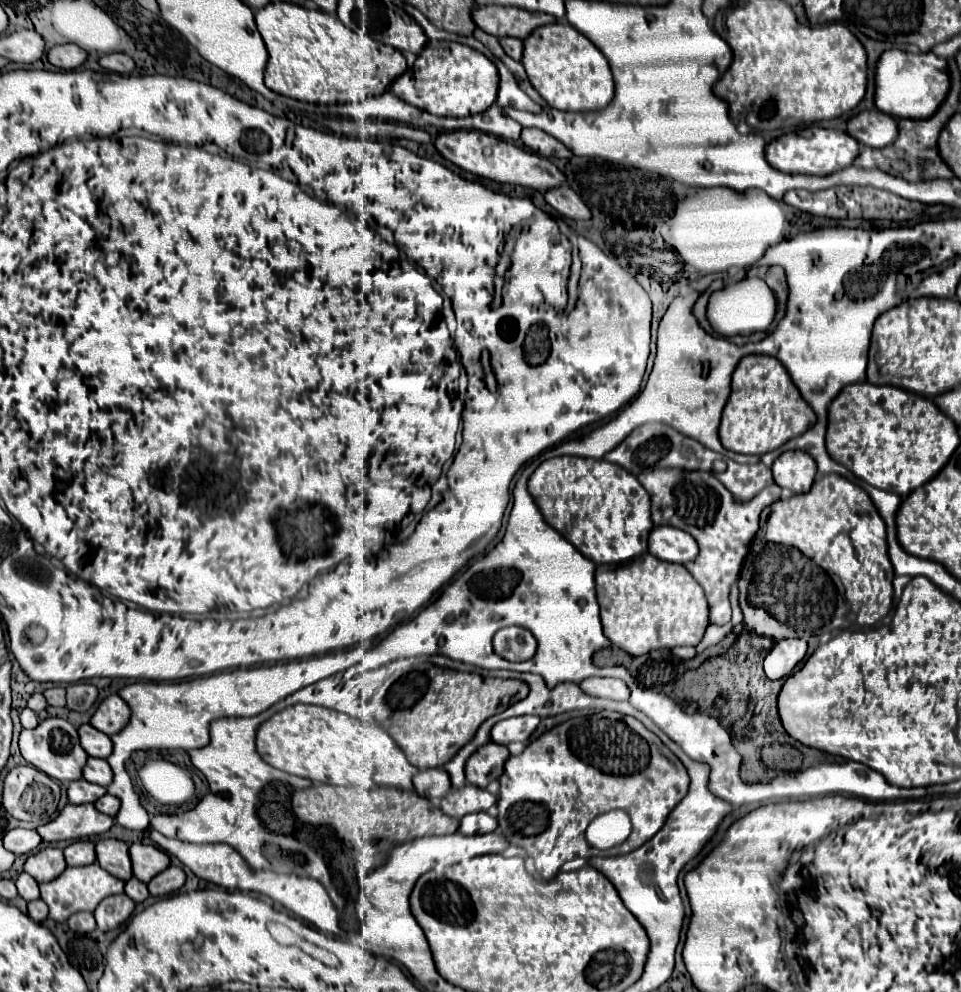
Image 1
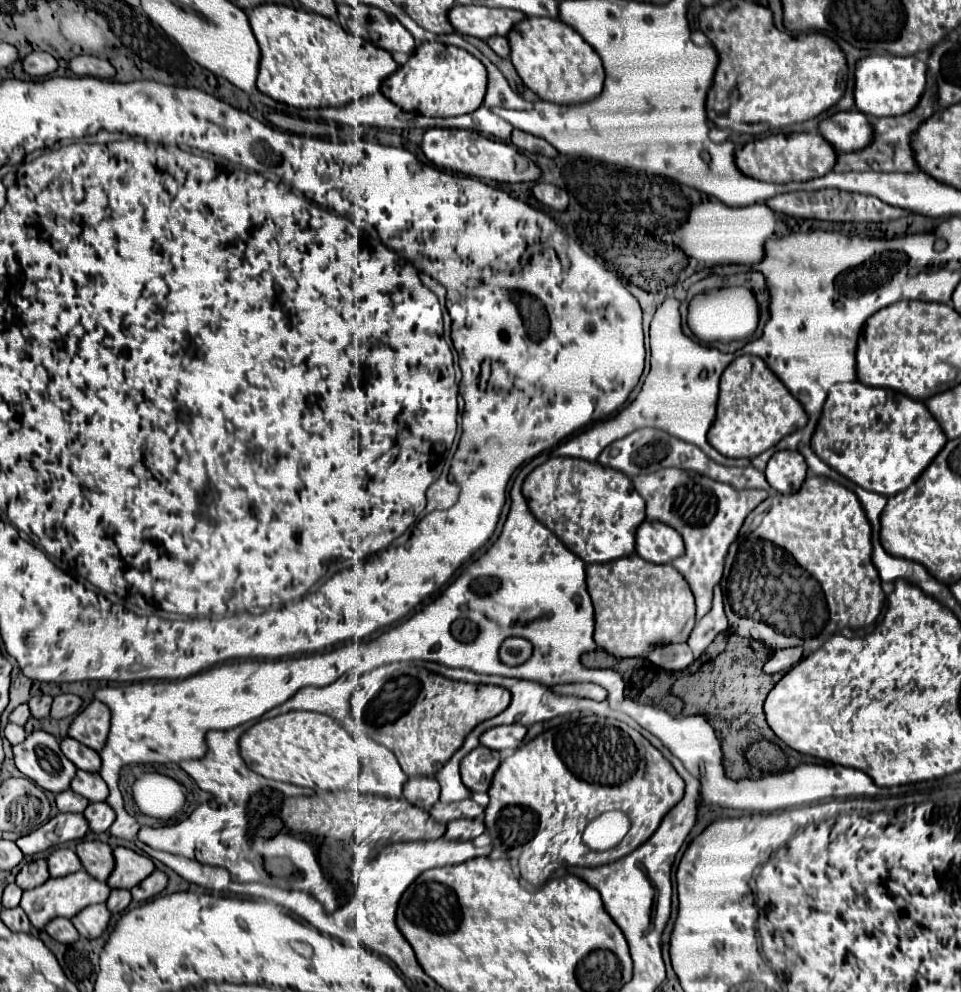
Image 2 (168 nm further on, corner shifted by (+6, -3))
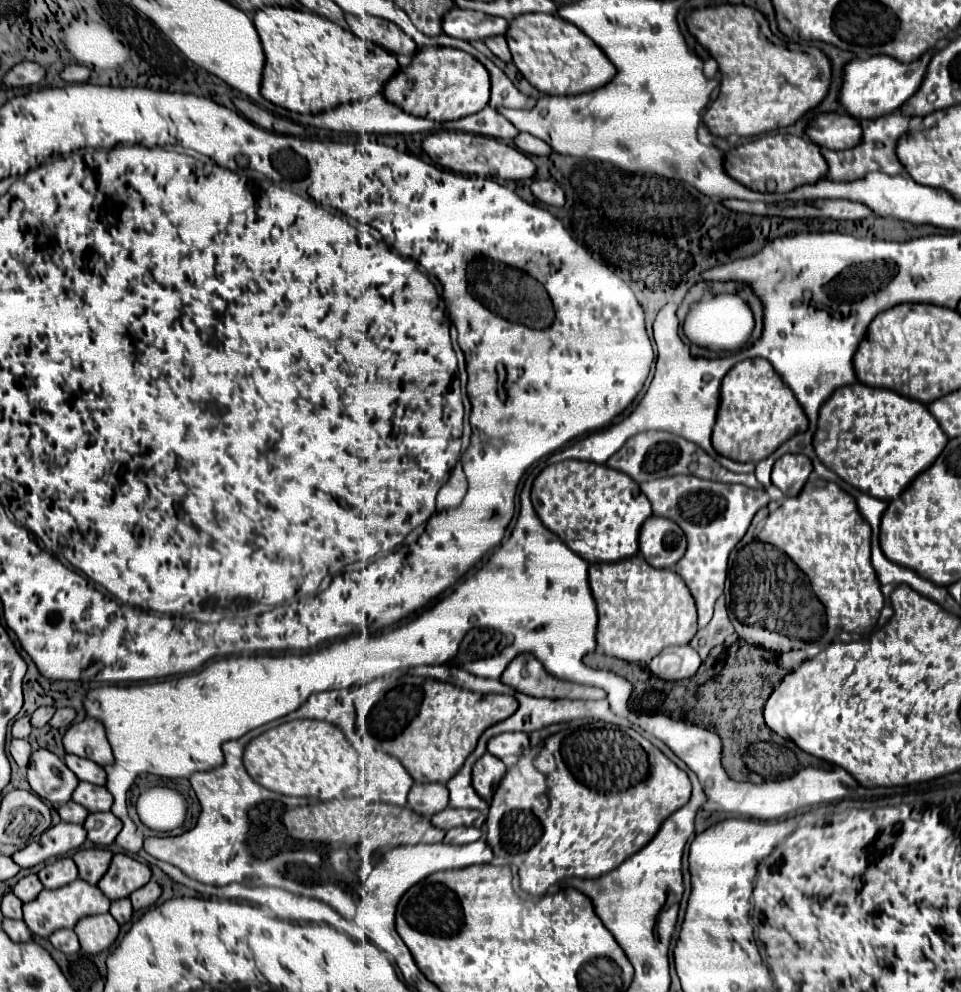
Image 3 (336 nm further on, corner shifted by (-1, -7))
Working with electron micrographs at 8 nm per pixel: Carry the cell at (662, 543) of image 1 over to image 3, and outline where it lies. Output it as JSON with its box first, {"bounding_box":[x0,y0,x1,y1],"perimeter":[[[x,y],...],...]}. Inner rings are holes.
{"bounding_box":[640,516,686,568],"perimeter":[[[652,516],[640,530],[640,554],[654,568],[674,568],[686,552],[686,536],[668,518]]]}

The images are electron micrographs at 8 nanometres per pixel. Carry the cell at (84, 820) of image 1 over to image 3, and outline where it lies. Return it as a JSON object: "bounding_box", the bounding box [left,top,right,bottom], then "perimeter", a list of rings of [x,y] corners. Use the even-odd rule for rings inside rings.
{"bounding_box":[12,822,86,868],"perimeter":[[[60,822],[58,826],[46,830],[38,842],[32,842],[26,848],[18,850],[12,858],[22,868],[32,868],[48,858],[54,858],[54,856],[80,848],[84,844],[84,840],[86,840],[86,832],[84,832],[82,824]]]}

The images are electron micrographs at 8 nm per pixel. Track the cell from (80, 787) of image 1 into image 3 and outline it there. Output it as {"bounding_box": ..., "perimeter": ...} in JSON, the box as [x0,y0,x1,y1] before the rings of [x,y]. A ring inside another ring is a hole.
{"bounding_box":[58,800,88,824],"perimeter":[[[68,800],[66,804],[62,804],[58,808],[58,814],[64,822],[76,822],[76,824],[84,824],[86,816],[88,816],[88,810],[80,804],[76,804],[74,800]]]}

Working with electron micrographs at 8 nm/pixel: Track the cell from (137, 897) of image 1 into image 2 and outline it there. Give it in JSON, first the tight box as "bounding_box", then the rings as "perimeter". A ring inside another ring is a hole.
{"bounding_box":[105,890,131,914],"perimeter":[[[111,890],[105,904],[111,914],[121,914],[131,904],[131,892],[129,890]]]}

